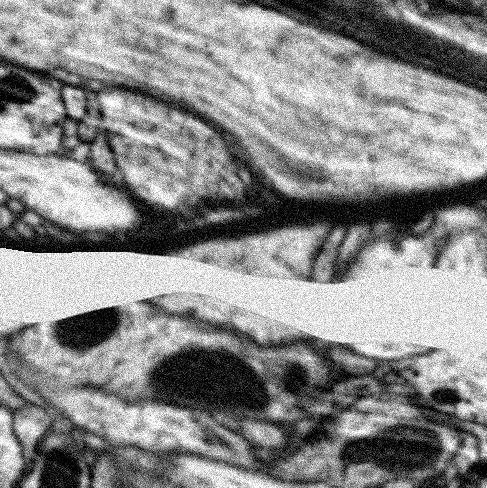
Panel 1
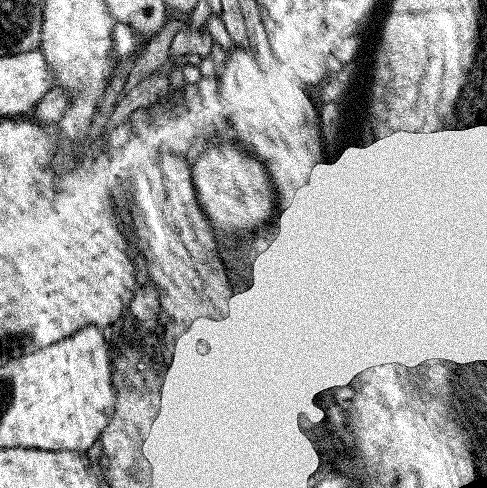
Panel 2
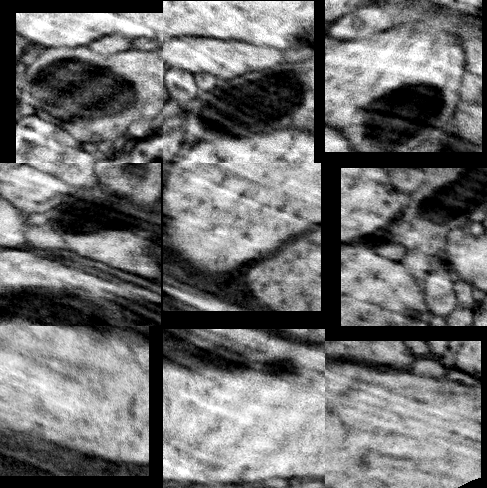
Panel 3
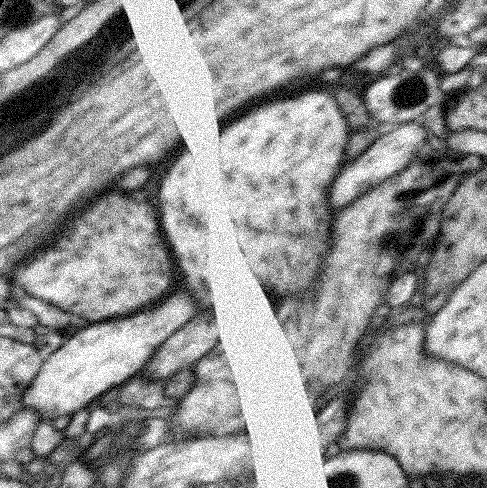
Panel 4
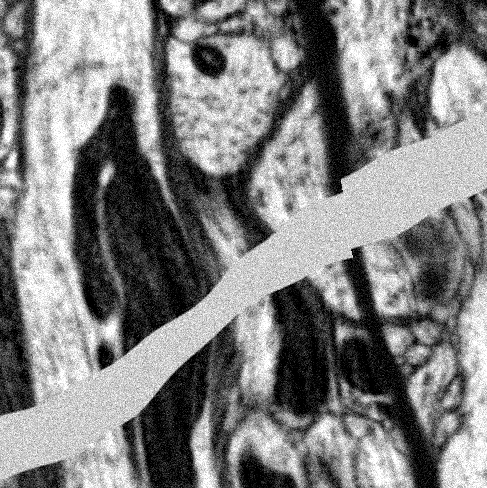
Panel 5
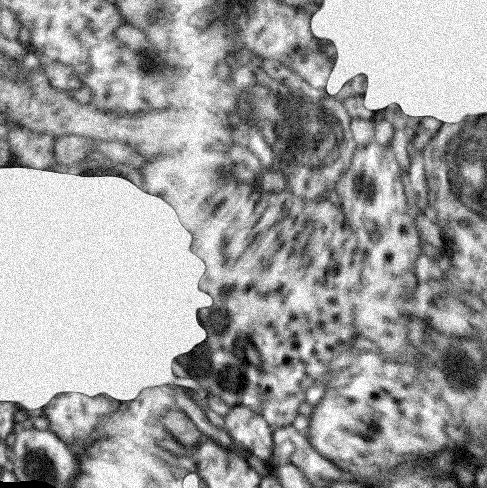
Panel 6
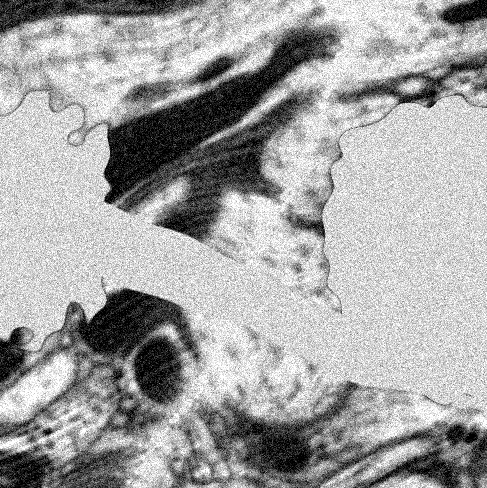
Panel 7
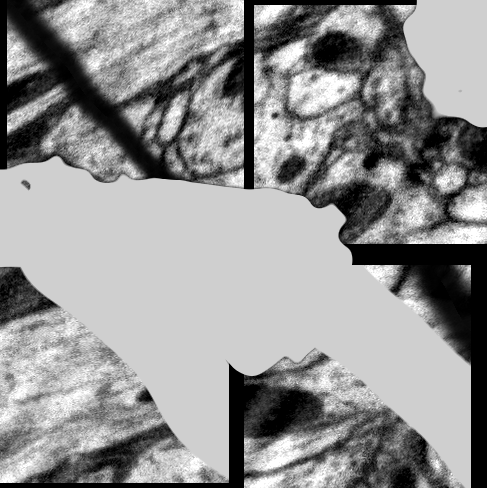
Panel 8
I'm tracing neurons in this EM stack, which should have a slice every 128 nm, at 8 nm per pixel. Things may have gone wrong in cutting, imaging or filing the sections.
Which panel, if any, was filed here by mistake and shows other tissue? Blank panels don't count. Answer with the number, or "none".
6

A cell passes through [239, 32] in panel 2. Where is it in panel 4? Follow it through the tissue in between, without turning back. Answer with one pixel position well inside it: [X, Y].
[18, 431]

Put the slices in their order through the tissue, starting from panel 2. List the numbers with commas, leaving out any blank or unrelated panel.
2, 4, 1, 8, 3, 7, 5

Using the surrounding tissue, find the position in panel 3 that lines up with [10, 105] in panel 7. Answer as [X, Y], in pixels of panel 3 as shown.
[33, 387]

